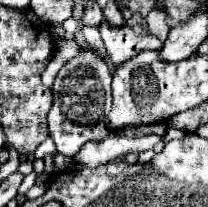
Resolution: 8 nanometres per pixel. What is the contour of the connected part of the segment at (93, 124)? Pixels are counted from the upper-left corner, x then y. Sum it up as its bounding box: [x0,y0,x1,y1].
[48,47,112,157]

